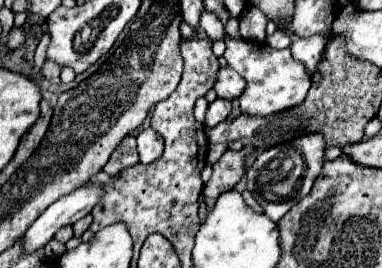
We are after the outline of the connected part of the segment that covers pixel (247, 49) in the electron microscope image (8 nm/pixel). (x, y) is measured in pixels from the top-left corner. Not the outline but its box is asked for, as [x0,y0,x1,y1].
[224,37,312,115]

